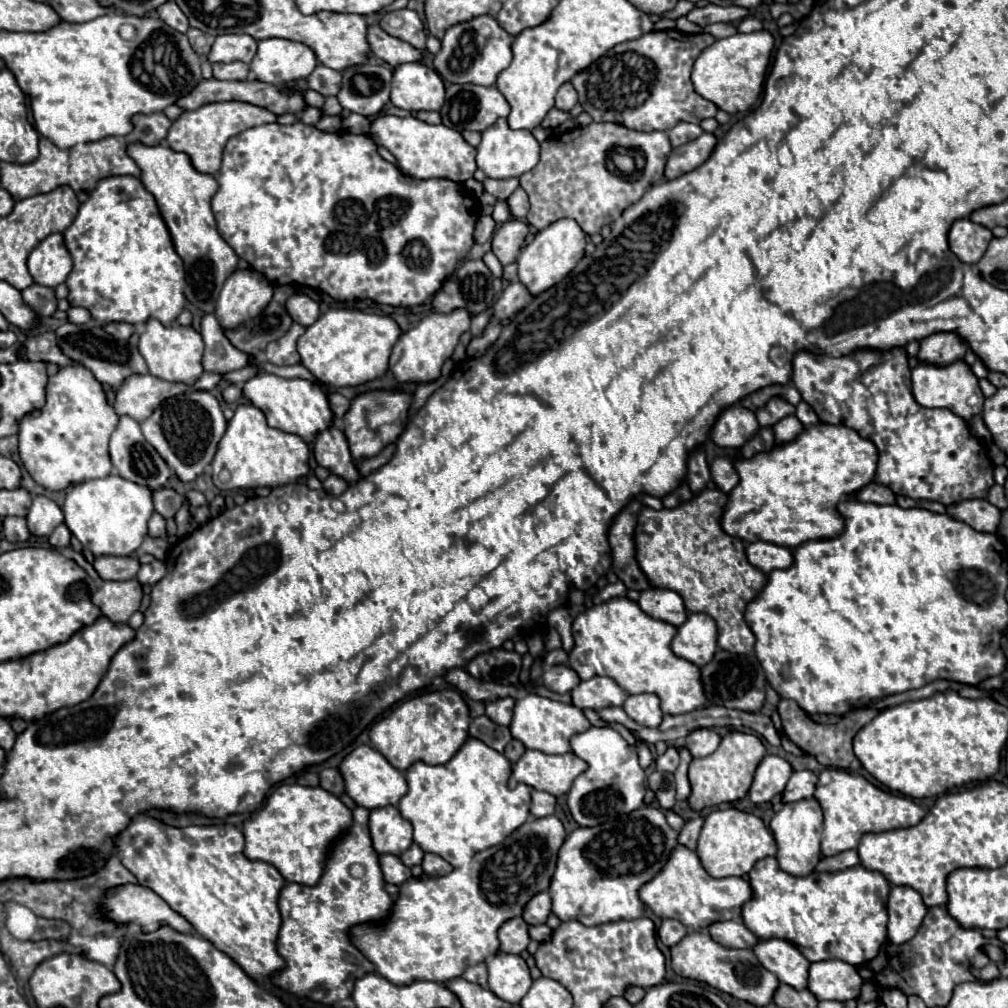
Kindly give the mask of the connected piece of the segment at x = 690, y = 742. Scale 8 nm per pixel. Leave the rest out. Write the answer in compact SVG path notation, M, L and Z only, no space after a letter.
M697 728L687 736L687 748L693 754L693 758L713 754L719 748L719 742L721 736L709 728Z

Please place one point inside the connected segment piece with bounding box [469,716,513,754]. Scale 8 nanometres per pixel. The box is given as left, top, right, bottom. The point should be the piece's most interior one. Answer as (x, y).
(482, 728)

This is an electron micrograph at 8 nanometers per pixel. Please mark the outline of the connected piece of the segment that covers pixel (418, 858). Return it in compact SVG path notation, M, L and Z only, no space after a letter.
M411 844L409 846L409 850L405 850L403 854L401 854L401 862L405 864L405 866L415 866L415 864L421 864L423 862L423 850L417 846L417 844Z

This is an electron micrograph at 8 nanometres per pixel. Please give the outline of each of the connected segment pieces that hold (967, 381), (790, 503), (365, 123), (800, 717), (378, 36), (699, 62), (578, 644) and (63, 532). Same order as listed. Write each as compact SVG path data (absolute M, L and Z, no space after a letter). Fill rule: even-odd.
M963 360L953 362L945 368L937 368L931 364L919 364L911 372L911 384L913 384L913 396L923 408L947 408L967 422L983 410L984 396L981 396L978 379ZM973 394L978 394L980 399L976 405L971 406L968 404L968 400Z
M817 424L807 426L793 442L783 446L773 446L771 452L761 452L751 460L737 460L735 468L739 472L739 486L729 494L729 502L725 506L721 526L727 534L741 538L751 544L757 540L771 542L785 548L797 548L807 540L827 540L835 538L843 532L845 522L837 512L837 504L841 500L853 498L863 486L875 480L875 466L879 460L877 446L859 436L855 430L845 426Z
M349 114L347 118L343 119L342 128L341 130L347 130L351 134L369 134L371 122L369 122L369 118L365 118L361 114Z
M781 700L781 702L779 702L779 716L781 716L781 720L783 720L783 730L785 730L787 738L789 738L793 744L797 744L799 748L803 748L805 752L813 754L813 756L819 760L819 764L831 766L831 768L849 770L849 772L859 772L859 770L861 770L861 762L859 762L859 760L855 758L855 754L853 754L851 740L853 740L853 736L859 732L861 726L869 724L869 722L877 716L877 710L871 710L871 708L853 710L853 712L847 712L839 724L823 726L823 724L811 722L811 720L805 716L805 712L803 712L793 700Z
M377 24L369 26L367 40L369 40L371 52L377 54L379 58L383 58L391 68L395 68L399 64L407 64L407 62L421 62L425 56L423 50L415 50L411 44L387 34Z
M767 30L751 34L733 34L729 38L717 40L709 48L705 48L695 60L691 74L695 92L701 94L705 100L711 100L717 108L725 110L727 114L747 112L761 94L773 44L775 40Z
M613 598L575 618L575 648L569 654L569 666L579 674L581 680L607 676L629 694L657 694L663 712L669 716L707 708L711 702L703 698L699 668L691 666L691 662L683 662L683 658L669 648L675 630L675 626L643 614L637 602L631 602L629 598Z
M61 524L61 526L57 526L57 528L53 530L53 534L49 536L49 544L51 544L53 548L63 548L63 546L69 544L69 538L71 538L69 528L67 528L65 524Z

